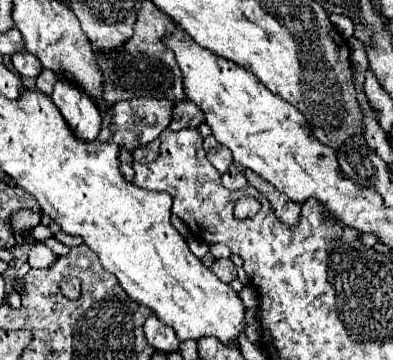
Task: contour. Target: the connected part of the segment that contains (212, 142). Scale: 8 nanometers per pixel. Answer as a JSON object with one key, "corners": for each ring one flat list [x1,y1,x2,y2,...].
{"corners":[[210,135,210,137,204,139,204,149,206,149,208,161,214,165,214,169,218,173,226,173,228,171,228,165,232,163,232,155,228,153,228,149,220,147,218,141,214,139,214,135]]}

